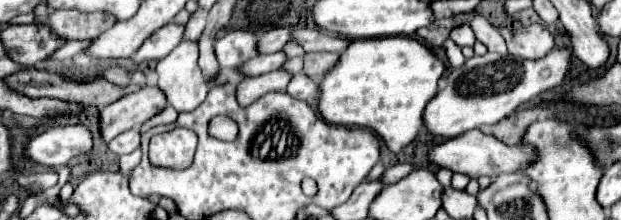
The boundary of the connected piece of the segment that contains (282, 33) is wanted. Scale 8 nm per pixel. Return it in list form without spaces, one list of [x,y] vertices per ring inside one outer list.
[[[273,28],[259,36],[257,50],[259,50],[259,54],[279,52],[287,44],[287,38],[289,38],[289,28]]]

